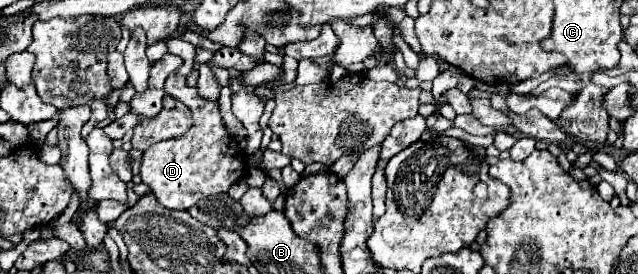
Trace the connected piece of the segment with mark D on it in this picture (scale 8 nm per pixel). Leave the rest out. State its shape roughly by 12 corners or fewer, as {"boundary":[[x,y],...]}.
{"boundary":[[170,73],[186,135],[148,147],[140,177],[162,207],[190,209],[242,179],[218,103]]}

